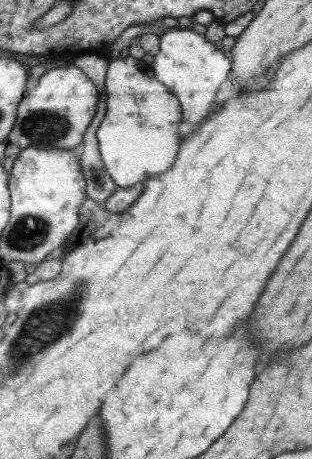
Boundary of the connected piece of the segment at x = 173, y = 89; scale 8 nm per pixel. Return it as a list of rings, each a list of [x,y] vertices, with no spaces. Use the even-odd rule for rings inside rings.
[[[182,26],[176,30],[168,28],[160,36],[160,48],[151,67],[157,80],[180,100],[182,120],[196,126],[209,116],[210,104],[214,102],[221,84],[225,83],[232,72],[231,59],[219,45],[192,29],[182,29]]]

